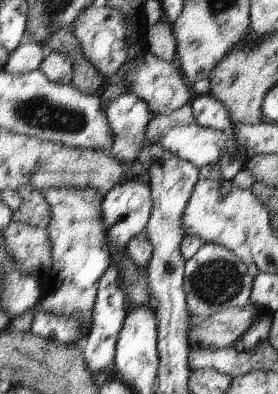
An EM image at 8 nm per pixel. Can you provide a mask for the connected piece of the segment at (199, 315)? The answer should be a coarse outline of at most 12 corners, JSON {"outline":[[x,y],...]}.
{"outline":[[225,246],[185,261],[192,319],[250,302],[252,276]]}

